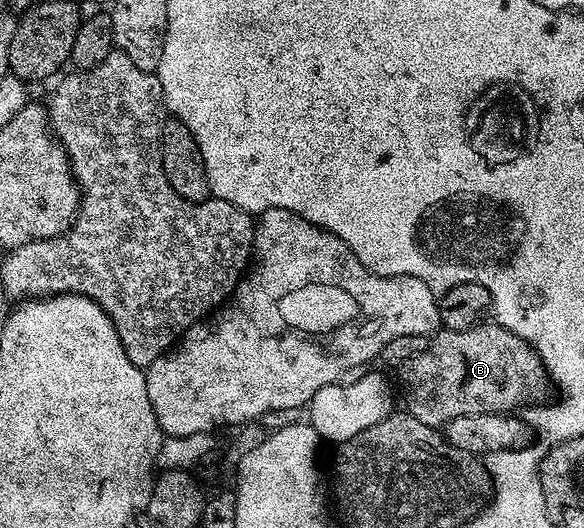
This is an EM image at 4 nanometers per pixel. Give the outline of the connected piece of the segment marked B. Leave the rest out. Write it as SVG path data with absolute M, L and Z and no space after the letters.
M480 324L474 326L471 330L448 330L446 328L440 329L428 341L425 352L421 352L417 356L413 356L413 360L409 360L401 367L401 374L403 374L403 398L407 401L405 410L417 418L417 420L428 422L439 422L443 418L452 415L460 414L469 416L470 414L500 414L504 412L511 412L514 406L519 406L522 402L527 402L535 394L535 389L542 384L545 379L545 371L543 368L543 361L539 359L539 355L535 353L535 347L531 346L524 339L519 339L513 332L503 330L502 327L496 324Z

